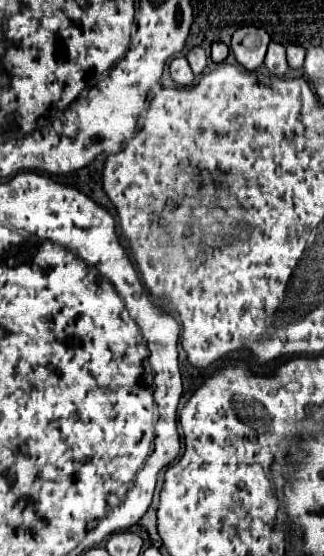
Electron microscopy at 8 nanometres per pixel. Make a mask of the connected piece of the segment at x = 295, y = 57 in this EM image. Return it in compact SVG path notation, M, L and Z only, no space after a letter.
M290 45L290 47L286 49L286 55L288 55L288 65L290 65L292 69L300 69L300 67L304 65L304 55L306 55L306 51L304 51L302 47Z

